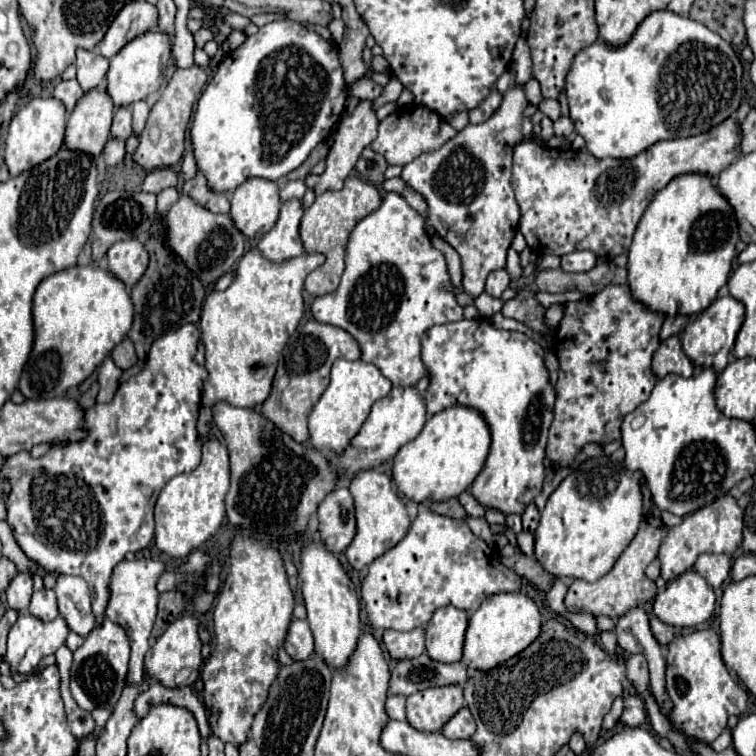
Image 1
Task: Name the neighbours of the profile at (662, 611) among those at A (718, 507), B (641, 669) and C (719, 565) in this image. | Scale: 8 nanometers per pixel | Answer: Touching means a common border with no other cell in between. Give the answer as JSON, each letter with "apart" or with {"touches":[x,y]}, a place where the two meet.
{"A":{"touches":[680,574]},"B":"apart","C":{"touches":[702,577]}}

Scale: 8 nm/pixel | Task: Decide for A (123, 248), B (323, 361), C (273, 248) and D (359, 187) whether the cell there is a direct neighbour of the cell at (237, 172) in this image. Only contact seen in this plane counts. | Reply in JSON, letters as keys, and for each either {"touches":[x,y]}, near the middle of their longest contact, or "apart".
{"A":"apart","B":"apart","C":"apart","D":"apart"}

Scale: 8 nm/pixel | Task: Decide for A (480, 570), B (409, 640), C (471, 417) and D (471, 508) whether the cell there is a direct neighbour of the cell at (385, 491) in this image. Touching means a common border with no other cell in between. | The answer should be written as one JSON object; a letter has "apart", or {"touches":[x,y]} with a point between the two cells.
{"A":{"touches":[382,553]},"B":"apart","C":{"touches":[396,490]},"D":"apart"}

